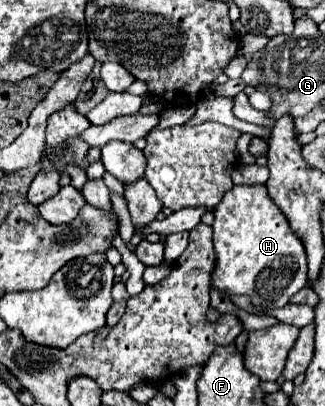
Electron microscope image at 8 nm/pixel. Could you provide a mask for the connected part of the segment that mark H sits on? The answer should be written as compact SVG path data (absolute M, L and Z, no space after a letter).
M239 185L227 191L225 199L219 203L219 207L215 207L213 243L217 261L211 277L211 287L221 293L249 295L251 307L257 311L257 315L267 315L269 309L285 307L289 299L307 283L307 259L303 243L295 237L279 207L269 199L265 185Z

